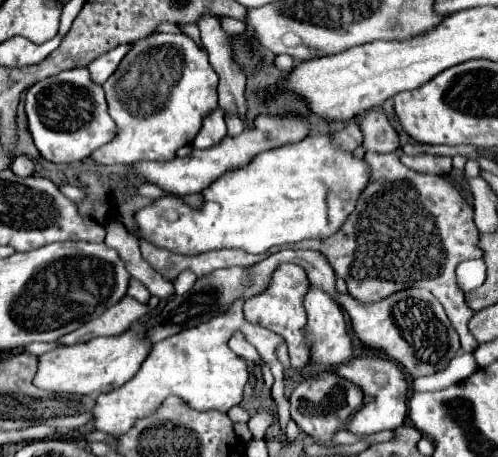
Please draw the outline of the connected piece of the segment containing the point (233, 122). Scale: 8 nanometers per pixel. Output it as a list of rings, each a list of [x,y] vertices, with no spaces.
[[[226,114],[224,120],[226,120],[226,126],[228,126],[228,134],[230,134],[230,136],[236,136],[236,134],[244,132],[244,124],[242,124],[242,120],[240,120],[238,116]]]

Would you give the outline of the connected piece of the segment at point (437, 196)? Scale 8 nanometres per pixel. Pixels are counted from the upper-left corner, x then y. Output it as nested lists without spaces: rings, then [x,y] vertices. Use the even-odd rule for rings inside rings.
[[[366,152],[364,158],[366,158],[366,162],[372,166],[372,178],[370,178],[370,182],[368,182],[364,194],[360,196],[360,202],[356,204],[356,210],[350,214],[348,222],[344,224],[344,230],[340,230],[340,234],[334,234],[332,238],[326,238],[326,240],[304,240],[304,242],[296,242],[296,246],[290,246],[290,248],[296,248],[296,250],[318,250],[318,252],[322,252],[322,254],[328,258],[330,266],[334,268],[336,276],[344,278],[344,282],[346,282],[348,292],[352,294],[352,298],[356,298],[358,302],[364,302],[364,304],[380,302],[380,300],[384,300],[384,298],[388,298],[388,296],[392,296],[392,294],[396,294],[396,292],[400,292],[400,290],[406,290],[406,288],[426,288],[426,290],[430,290],[430,292],[440,300],[440,304],[444,306],[444,310],[446,310],[450,322],[456,326],[456,332],[458,332],[460,342],[462,342],[462,350],[464,350],[464,352],[474,352],[474,350],[478,348],[478,342],[474,340],[474,336],[472,336],[470,330],[468,330],[468,320],[472,318],[474,310],[470,310],[470,308],[466,306],[466,302],[464,302],[464,294],[460,292],[460,288],[458,288],[458,284],[456,284],[456,274],[454,274],[456,266],[458,266],[462,260],[482,258],[480,248],[476,248],[478,230],[476,230],[476,226],[474,226],[474,208],[468,204],[468,200],[464,198],[462,190],[456,188],[456,184],[452,182],[450,176],[440,176],[440,174],[422,174],[422,172],[416,172],[416,170],[404,166],[404,164],[400,162],[398,154]]]

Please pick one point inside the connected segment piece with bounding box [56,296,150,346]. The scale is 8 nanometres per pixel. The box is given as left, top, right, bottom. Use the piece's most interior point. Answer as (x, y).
(117, 319)

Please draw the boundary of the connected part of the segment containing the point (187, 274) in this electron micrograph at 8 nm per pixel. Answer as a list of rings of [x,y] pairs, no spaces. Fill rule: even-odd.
[[[185,270],[181,273],[178,278],[175,280],[174,287],[175,287],[175,294],[180,296],[185,296],[190,292],[190,288],[193,287],[197,280],[197,276],[192,274],[190,270]]]

